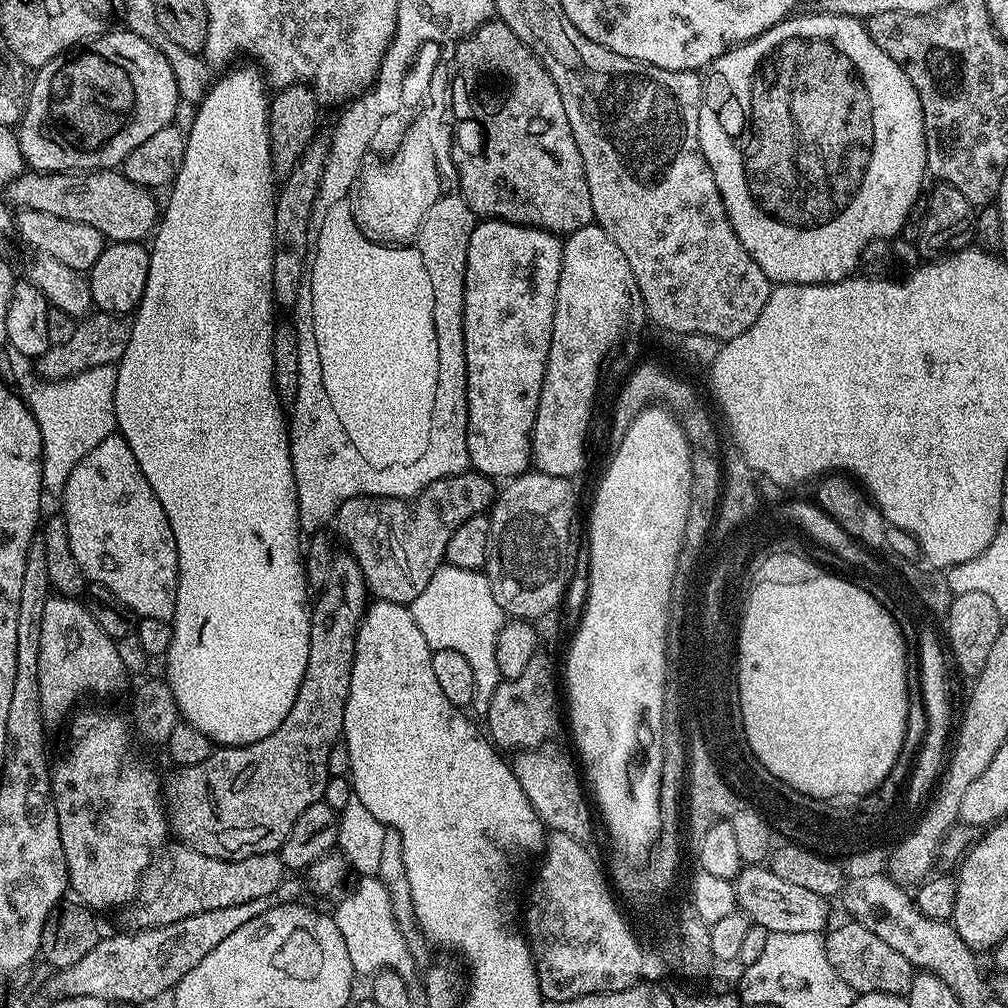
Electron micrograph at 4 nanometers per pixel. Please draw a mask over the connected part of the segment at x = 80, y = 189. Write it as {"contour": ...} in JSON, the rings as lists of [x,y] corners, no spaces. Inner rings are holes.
{"contour":[[[25,170],[18,179],[6,185],[6,192],[7,203],[17,209],[33,208],[54,214],[54,218],[86,222],[108,242],[143,241],[143,236],[147,237],[158,223],[158,204],[156,208],[156,200],[152,197],[155,195],[130,182],[120,170],[92,170],[87,174]]]}

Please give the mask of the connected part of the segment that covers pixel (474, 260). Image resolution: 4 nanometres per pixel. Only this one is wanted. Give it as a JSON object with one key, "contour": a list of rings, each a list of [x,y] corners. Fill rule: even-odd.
{"contour":[[[481,219],[470,234],[468,257],[464,267],[464,371],[468,373],[468,459],[471,467],[486,477],[515,478],[529,471],[532,458],[532,427],[538,410],[538,398],[542,394],[544,371],[548,365],[563,253],[564,245],[557,233],[545,232],[543,228],[529,228],[527,224],[511,224],[509,220]]]}

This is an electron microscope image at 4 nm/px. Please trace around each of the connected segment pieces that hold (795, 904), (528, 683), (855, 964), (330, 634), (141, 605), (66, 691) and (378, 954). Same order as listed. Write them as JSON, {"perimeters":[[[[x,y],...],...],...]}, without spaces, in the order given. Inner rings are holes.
{"perimeters":[[[[741,867],[734,883],[739,911],[743,912],[752,924],[762,926],[769,934],[773,932],[820,934],[825,931],[824,923],[828,920],[829,901],[814,894],[814,890],[806,890],[802,886],[794,886],[794,882],[786,882],[786,878],[778,878],[778,874],[774,874],[771,867]]],[[[532,660],[530,666],[518,674],[518,678],[501,679],[500,685],[494,690],[492,701],[488,703],[486,732],[501,749],[535,750],[547,745],[548,739],[560,728],[562,712],[556,709],[556,684],[552,681],[551,670],[542,660]]],[[[855,922],[840,924],[832,933],[829,931],[823,937],[826,958],[830,966],[850,986],[853,993],[890,992],[893,994],[907,994],[912,985],[914,969],[912,964],[898,950],[886,946],[878,934],[866,930],[866,926]],[[829,935],[829,936],[828,936]]],[[[340,554],[335,557],[330,566],[329,580],[324,584],[323,591],[319,593],[320,601],[315,601],[310,612],[310,646],[308,647],[308,661],[306,662],[306,674],[300,683],[298,694],[294,698],[294,706],[290,706],[290,714],[286,714],[284,721],[280,723],[266,738],[262,738],[253,744],[243,744],[241,748],[230,748],[220,746],[202,762],[189,764],[181,767],[181,772],[176,772],[172,777],[167,777],[166,787],[162,795],[166,801],[166,811],[170,821],[171,831],[180,838],[185,849],[193,852],[201,852],[207,856],[219,856],[241,860],[247,856],[263,856],[265,852],[279,853],[280,847],[286,842],[290,830],[294,830],[294,822],[309,807],[321,803],[324,799],[326,782],[328,781],[328,759],[330,758],[330,746],[341,739],[344,730],[344,715],[346,714],[346,702],[350,694],[350,678],[352,677],[352,663],[356,653],[356,632],[360,628],[360,621],[363,620],[365,611],[370,603],[370,593],[367,584],[364,583],[364,575],[353,556]]],[[[108,436],[77,462],[66,478],[62,498],[70,550],[85,581],[101,584],[110,595],[117,596],[130,611],[140,616],[171,621],[176,613],[176,583],[180,573],[174,530],[170,530],[166,510],[162,510],[162,502],[158,502],[150,482],[146,482],[146,474],[142,474],[142,466],[138,466],[138,458],[123,436]]],[[[63,594],[49,595],[46,602],[46,611],[42,614],[42,638],[38,642],[38,686],[40,687],[40,693],[42,694],[42,706],[44,707],[45,717],[52,718],[52,716],[64,716],[68,711],[73,711],[72,703],[79,698],[83,692],[108,692],[111,688],[116,688],[120,684],[120,679],[126,676],[124,667],[122,666],[122,658],[118,658],[118,650],[116,649],[116,640],[113,637],[108,637],[108,632],[99,624],[98,621],[92,617],[92,612],[84,604],[79,604],[79,599],[71,596],[65,596]]],[[[379,875],[360,876],[357,884],[341,898],[340,905],[334,911],[334,919],[338,930],[342,930],[353,973],[360,975],[361,972],[362,975],[371,977],[391,970],[399,979],[408,982],[412,976],[412,956],[400,933],[396,912],[392,909],[392,896],[380,879]]]]}

